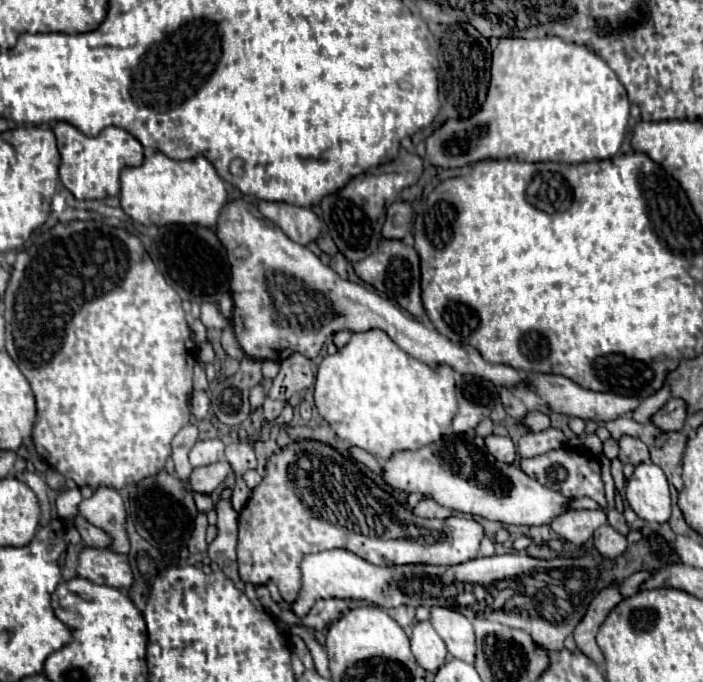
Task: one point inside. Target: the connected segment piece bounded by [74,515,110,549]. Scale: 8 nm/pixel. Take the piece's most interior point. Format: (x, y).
(92, 536)

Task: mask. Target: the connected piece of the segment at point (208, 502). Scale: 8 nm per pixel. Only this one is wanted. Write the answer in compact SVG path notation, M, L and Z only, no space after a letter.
M193 492L193 497L199 512L208 513L214 508L214 502L210 496Z

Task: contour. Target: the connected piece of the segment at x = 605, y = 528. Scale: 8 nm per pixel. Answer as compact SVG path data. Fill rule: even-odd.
M602 525L594 531L594 547L598 549L598 553L606 559L616 559L620 557L628 543L626 537L622 537L618 531L614 531L610 525Z

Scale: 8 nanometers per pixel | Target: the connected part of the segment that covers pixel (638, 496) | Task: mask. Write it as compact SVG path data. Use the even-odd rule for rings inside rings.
M654 463L634 467L626 483L626 499L634 513L646 523L666 523L670 519L670 491L664 471Z

